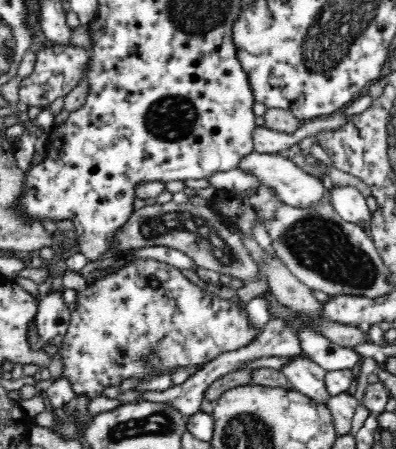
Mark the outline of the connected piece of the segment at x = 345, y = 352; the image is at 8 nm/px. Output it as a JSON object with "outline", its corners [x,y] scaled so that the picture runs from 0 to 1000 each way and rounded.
{"outline":[[[763,735],[760,777],[780,784],[780,795],[826,826],[889,820],[917,800],[889,773],[871,773],[836,759],[826,748]]]}

